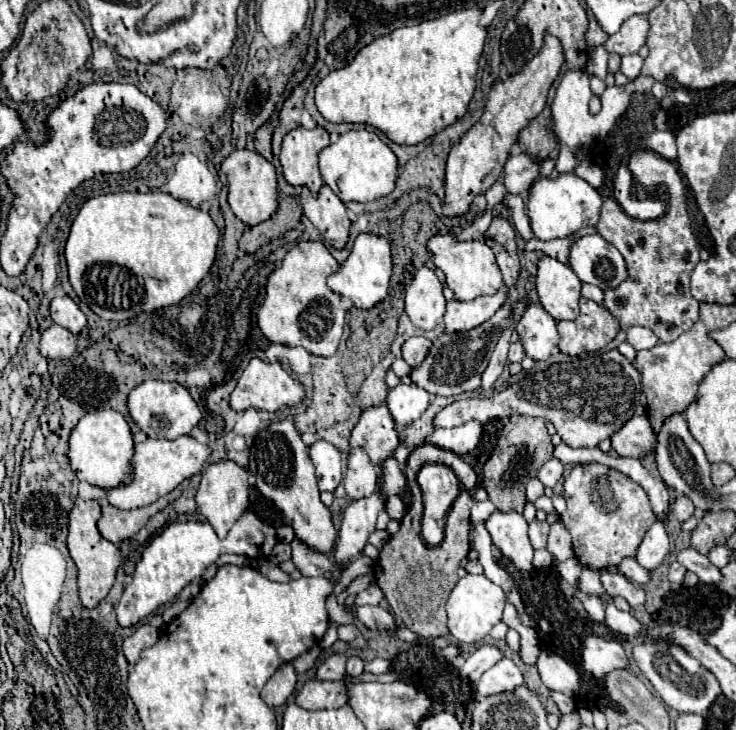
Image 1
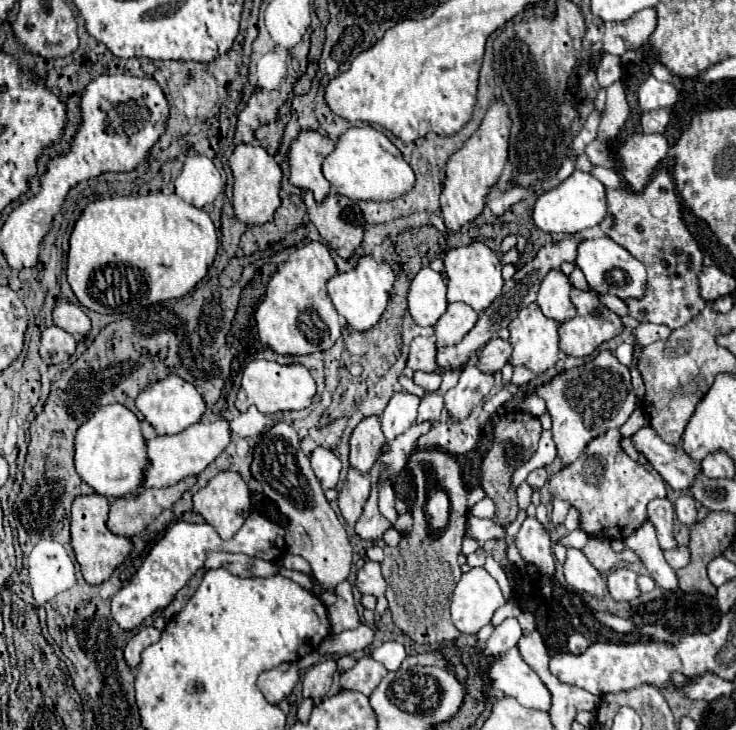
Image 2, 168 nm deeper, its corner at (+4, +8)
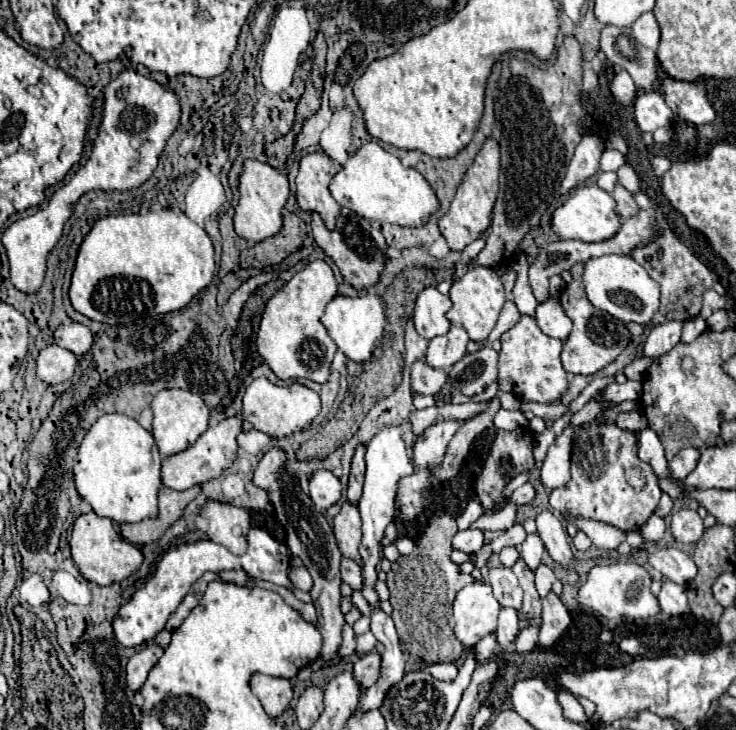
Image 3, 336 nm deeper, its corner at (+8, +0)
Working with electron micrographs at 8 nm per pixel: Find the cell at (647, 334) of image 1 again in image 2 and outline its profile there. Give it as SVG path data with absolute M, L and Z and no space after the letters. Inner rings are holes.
M644 322L634 330L634 336L642 346L648 346L648 344L652 344L656 340L666 340L670 334L672 334L672 330L668 326L650 324L650 322Z

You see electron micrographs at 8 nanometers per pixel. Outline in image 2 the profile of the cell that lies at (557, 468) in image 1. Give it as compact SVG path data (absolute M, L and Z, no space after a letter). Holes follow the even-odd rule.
M538 468L538 470L530 472L526 482L530 484L530 488L532 488L532 490L540 490L540 488L546 484L546 470L544 470L544 468Z

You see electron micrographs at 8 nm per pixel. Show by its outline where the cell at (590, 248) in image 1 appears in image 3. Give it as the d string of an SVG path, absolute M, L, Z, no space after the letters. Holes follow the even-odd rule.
M606 254L600 258L592 258L584 264L584 288L588 294L588 300L598 308L622 322L638 322L646 330L650 330L646 324L650 322L652 314L658 310L660 302L660 286L648 276L648 272L630 256L620 254Z

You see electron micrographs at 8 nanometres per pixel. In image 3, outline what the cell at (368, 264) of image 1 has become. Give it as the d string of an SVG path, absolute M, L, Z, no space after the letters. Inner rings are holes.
M360 292L358 296L336 294L326 306L322 324L336 342L338 350L342 350L354 362L366 362L382 338L386 326L386 310L382 298L374 292Z

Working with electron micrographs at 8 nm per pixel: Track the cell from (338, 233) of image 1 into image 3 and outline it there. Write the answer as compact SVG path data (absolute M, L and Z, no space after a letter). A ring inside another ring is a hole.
M342 208L340 216L336 220L336 228L328 230L324 226L322 218L316 212L312 212L312 236L314 236L316 244L326 252L326 256L330 256L334 260L334 264L338 266L346 284L354 286L356 290L376 284L378 274L382 272L382 266L386 260L386 256L382 252L384 238L378 230L374 230L370 226L368 220L364 220L362 216L358 216L356 212L352 212L348 208Z

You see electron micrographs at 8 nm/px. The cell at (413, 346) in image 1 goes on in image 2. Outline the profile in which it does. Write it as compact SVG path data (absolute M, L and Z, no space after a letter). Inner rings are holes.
M414 338L410 344L408 354L408 366L416 372L428 372L432 374L436 370L436 344L430 338Z

